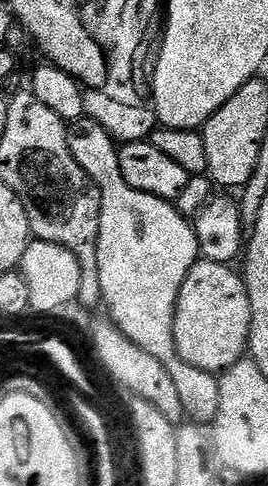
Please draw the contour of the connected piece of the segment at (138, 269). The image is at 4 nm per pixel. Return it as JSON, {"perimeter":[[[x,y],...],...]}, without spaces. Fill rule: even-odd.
{"perimeter":[[[82,117],[72,122],[68,128],[68,137],[74,159],[86,171],[101,195],[101,227],[98,228],[98,279],[101,283],[104,306],[107,305],[109,309],[108,316],[131,342],[137,343],[143,351],[153,355],[162,363],[165,371],[169,372],[173,383],[176,384],[184,416],[192,424],[210,426],[214,424],[220,411],[219,380],[214,374],[201,371],[200,368],[193,367],[192,364],[179,359],[175,343],[176,301],[188,271],[195,265],[200,254],[195,228],[172,202],[129,187],[129,183],[126,183],[121,172],[118,144],[95,120]]]}

